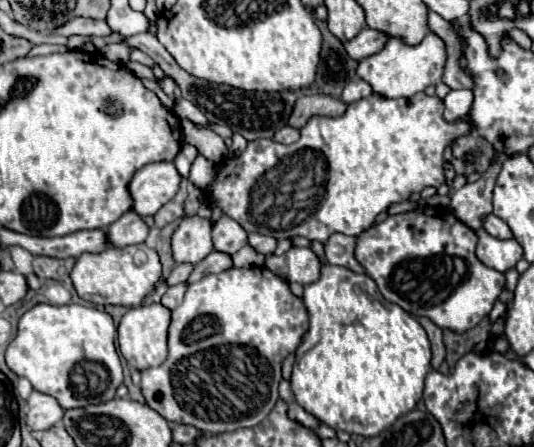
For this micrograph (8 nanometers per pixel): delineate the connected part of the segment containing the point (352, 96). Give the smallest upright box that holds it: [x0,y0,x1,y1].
[342,78,372,104]

